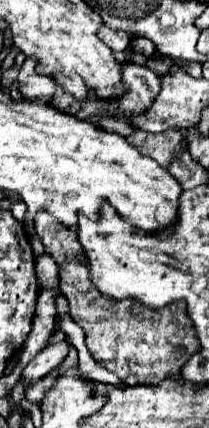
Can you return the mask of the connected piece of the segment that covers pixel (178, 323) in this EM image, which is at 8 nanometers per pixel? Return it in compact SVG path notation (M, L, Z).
M40 213L40 215L42 215L42 217L38 217L36 223L42 223L42 225L36 225L36 235L40 237L40 241L42 241L42 245L44 245L44 253L48 253L50 257L54 257L54 261L60 265L60 289L62 289L64 297L66 297L68 303L70 303L70 317L72 317L72 319L74 319L74 321L84 329L84 333L86 333L86 345L88 345L92 357L96 359L96 363L102 365L104 369L116 373L124 383L130 383L130 385L134 385L134 383L150 383L150 385L154 385L154 383L162 381L164 375L168 375L168 377L178 377L178 375L180 375L180 367L188 361L188 331L186 331L186 329L188 329L188 315L186 315L186 307L184 307L184 303L182 303L182 301L172 303L172 305L168 305L166 309L162 309L162 311L166 311L166 313L170 313L170 315L160 315L158 311L154 311L154 309L150 309L150 307L144 307L144 305L138 305L136 301L130 301L130 299L110 301L106 295L98 293L98 289L96 289L96 287L92 285L92 281L90 281L90 275L88 275L88 263L84 261L86 255L84 255L82 247L80 247L78 241L76 241L76 231L72 231L72 229L66 227L66 225L60 225L60 223L54 221L54 217L50 217L48 213Z

